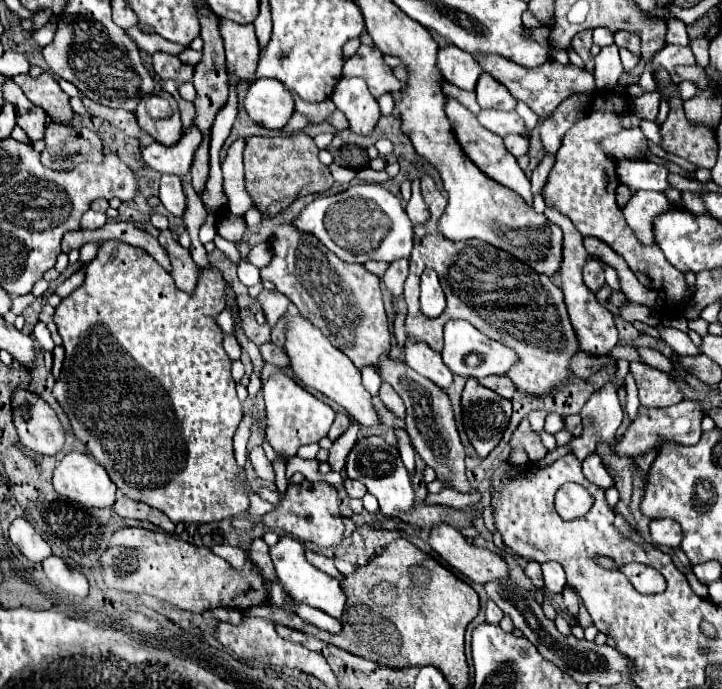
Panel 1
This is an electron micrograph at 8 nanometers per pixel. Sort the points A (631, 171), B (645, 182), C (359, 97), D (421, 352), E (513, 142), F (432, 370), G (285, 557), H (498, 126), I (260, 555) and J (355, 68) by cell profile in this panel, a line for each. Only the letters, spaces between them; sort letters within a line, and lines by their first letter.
A B
C
D F
E
G
H
I
J

